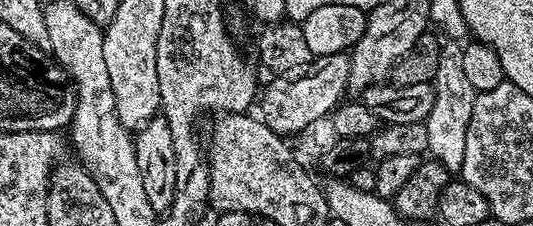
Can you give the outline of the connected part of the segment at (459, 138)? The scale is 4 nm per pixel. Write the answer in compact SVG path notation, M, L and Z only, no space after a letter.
M455 40L444 41L440 48L440 63L437 65L433 81L435 99L426 120L429 132L427 154L440 162L450 172L459 172L465 153L465 138L469 127L469 118L473 113L476 92L464 75L462 67L462 49Z

